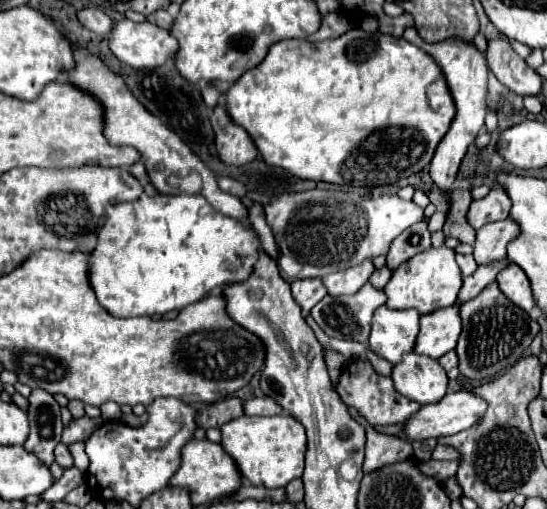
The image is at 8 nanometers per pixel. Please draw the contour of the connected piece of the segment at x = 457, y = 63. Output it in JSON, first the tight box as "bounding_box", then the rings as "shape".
{"bounding_box":[404,27,488,195],"shape":[[[406,27],[404,37],[414,43],[420,45],[426,53],[430,53],[436,63],[442,67],[442,73],[450,85],[450,93],[454,97],[456,103],[456,117],[450,125],[450,131],[444,135],[444,139],[440,141],[436,155],[430,163],[430,177],[434,179],[434,183],[440,187],[440,191],[444,191],[446,195],[452,191],[452,185],[456,181],[456,173],[458,167],[468,151],[468,147],[474,143],[476,135],[480,133],[482,125],[484,125],[484,115],[486,115],[486,97],[488,97],[488,67],[486,67],[486,59],[476,51],[474,45],[468,45],[464,41],[458,39],[448,39],[436,45],[426,45],[414,27]]]}

